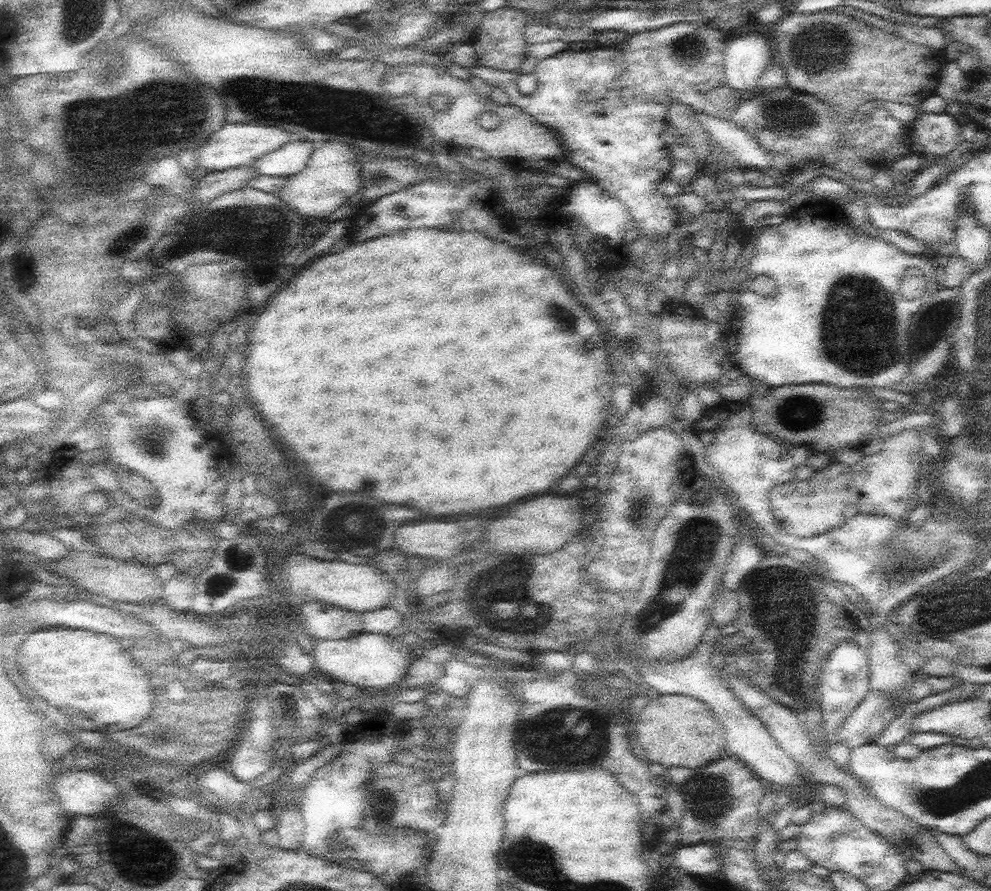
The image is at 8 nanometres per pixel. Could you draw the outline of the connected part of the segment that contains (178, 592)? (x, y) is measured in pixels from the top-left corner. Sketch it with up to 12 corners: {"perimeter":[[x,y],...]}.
{"perimeter":[[187,572],[165,581],[162,602],[190,612],[197,581]]}

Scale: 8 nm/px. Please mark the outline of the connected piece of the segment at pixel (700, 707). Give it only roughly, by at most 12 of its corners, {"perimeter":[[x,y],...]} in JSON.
{"perimeter":[[662,695],[636,727],[648,763],[698,770],[726,753],[702,700]]}

